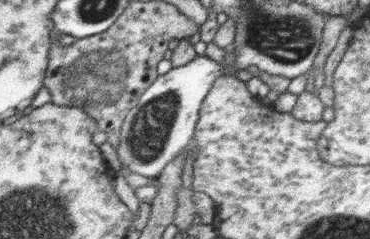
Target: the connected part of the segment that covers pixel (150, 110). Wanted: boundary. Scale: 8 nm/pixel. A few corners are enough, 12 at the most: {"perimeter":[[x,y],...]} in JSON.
{"perimeter":[[199,55],[144,90],[117,156],[157,177],[193,145],[227,64]]}

